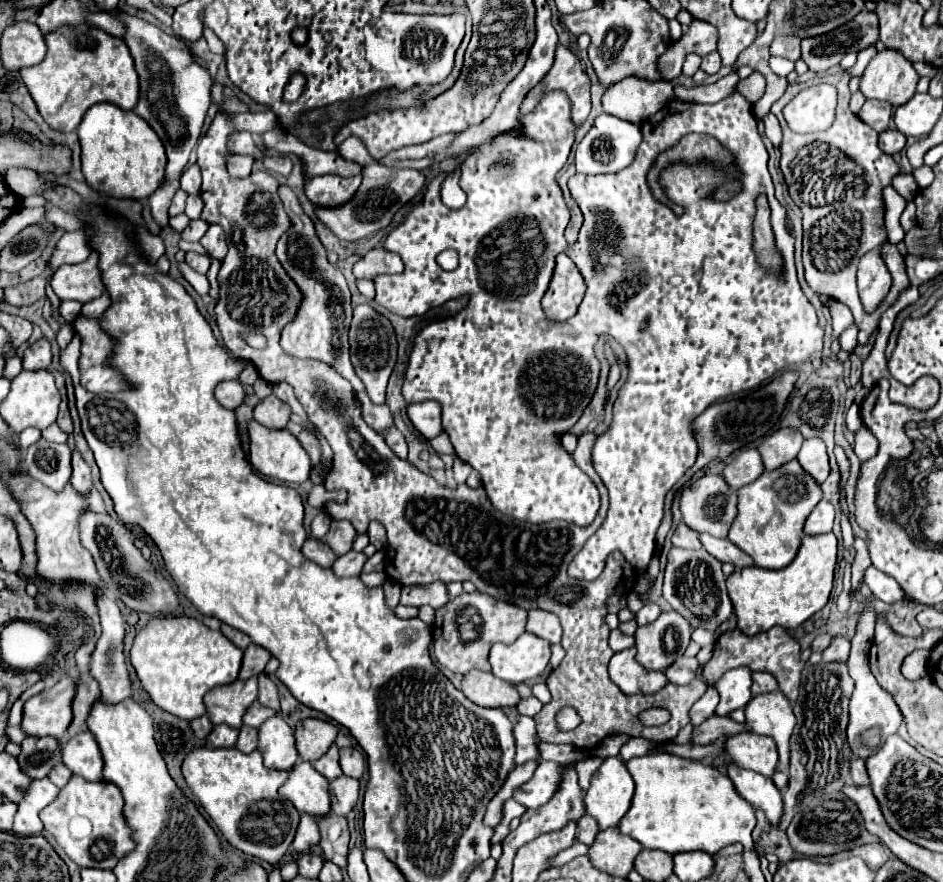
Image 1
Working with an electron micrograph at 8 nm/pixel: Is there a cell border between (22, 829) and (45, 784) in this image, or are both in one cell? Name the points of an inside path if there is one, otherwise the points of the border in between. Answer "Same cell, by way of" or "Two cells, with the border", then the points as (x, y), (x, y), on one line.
Same cell, by way of (25, 830), (38, 788)

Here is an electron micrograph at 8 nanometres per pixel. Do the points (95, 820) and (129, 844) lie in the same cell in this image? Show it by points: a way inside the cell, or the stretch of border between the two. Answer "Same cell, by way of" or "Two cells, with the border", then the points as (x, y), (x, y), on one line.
Same cell, by way of (110, 834)

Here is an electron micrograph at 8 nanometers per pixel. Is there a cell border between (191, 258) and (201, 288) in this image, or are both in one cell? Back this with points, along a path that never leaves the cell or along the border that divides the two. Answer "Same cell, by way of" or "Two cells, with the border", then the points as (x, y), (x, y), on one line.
Two cells, with the border (184, 265), (191, 266), (194, 270), (196, 270), (196, 272), (206, 275)

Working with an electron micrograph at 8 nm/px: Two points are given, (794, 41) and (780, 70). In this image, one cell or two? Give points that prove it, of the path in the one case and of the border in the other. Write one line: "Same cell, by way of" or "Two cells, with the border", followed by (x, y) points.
Two cells, with the border (782, 57), (785, 59), (790, 59), (791, 61), (795, 61)

